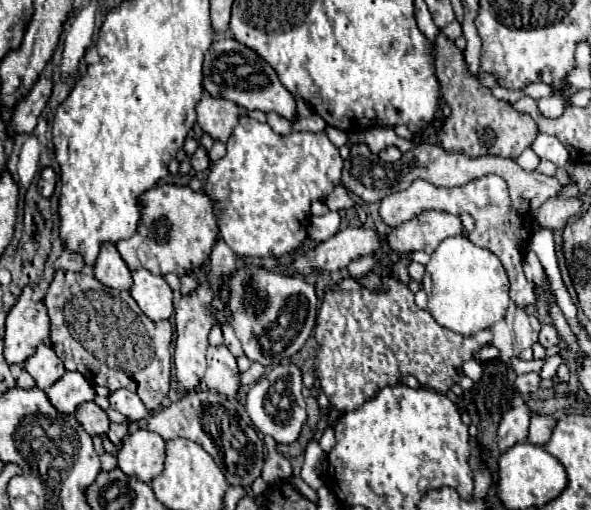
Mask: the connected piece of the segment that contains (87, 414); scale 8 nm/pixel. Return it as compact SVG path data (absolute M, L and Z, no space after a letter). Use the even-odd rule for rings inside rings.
M86 401L86 403L78 405L74 417L78 419L78 423L82 423L82 427L88 435L104 435L110 425L106 413L94 401Z

